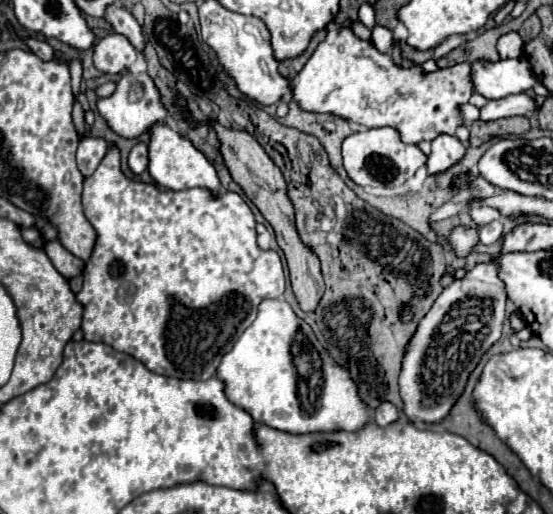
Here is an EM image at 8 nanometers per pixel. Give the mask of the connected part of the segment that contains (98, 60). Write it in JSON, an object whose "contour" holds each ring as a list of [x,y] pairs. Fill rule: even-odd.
{"contour":[[[117,33],[101,39],[93,49],[93,63],[101,73],[119,75],[125,73],[137,59],[137,51],[129,41]]]}

